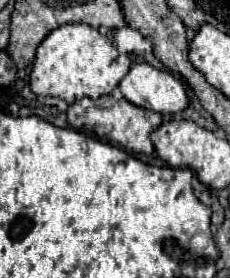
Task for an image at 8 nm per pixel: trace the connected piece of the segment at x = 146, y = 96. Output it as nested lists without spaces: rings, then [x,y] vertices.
[[[137,64],[119,84],[121,94],[135,106],[159,112],[167,118],[183,112],[189,98],[181,80],[169,72],[155,70],[149,64]]]

